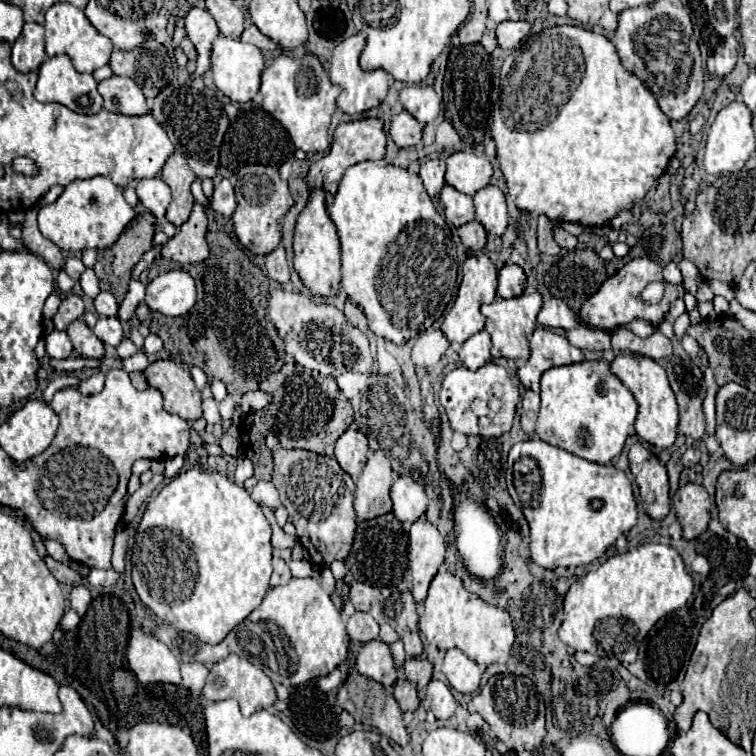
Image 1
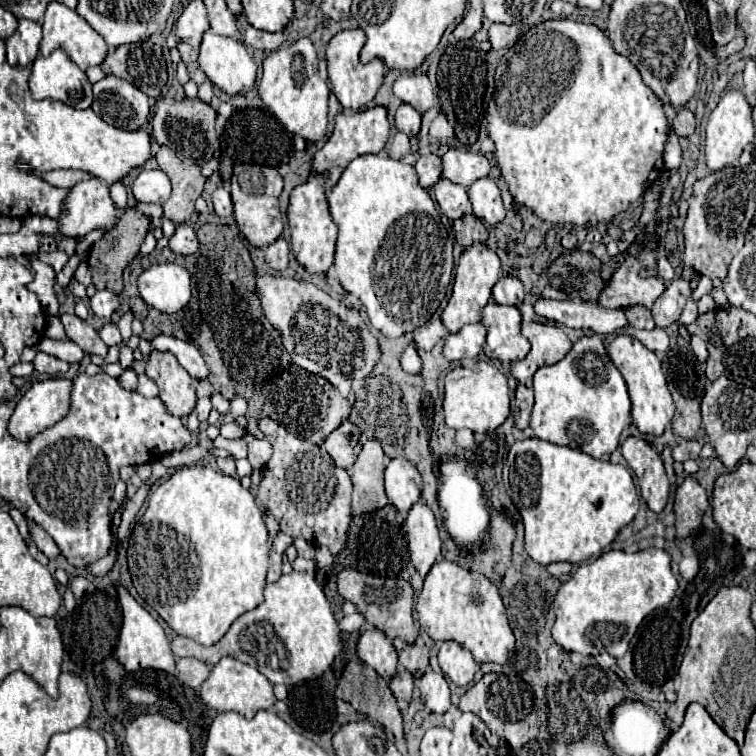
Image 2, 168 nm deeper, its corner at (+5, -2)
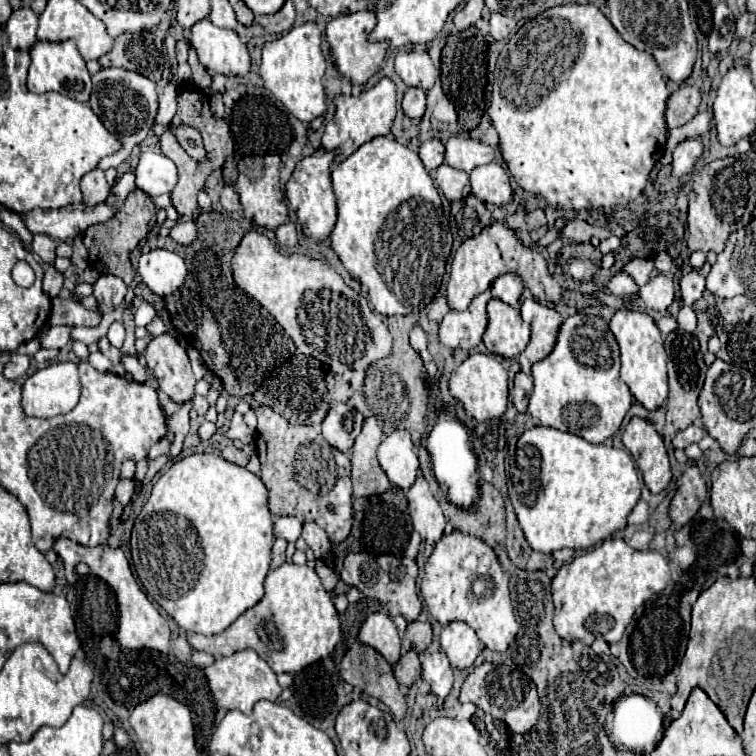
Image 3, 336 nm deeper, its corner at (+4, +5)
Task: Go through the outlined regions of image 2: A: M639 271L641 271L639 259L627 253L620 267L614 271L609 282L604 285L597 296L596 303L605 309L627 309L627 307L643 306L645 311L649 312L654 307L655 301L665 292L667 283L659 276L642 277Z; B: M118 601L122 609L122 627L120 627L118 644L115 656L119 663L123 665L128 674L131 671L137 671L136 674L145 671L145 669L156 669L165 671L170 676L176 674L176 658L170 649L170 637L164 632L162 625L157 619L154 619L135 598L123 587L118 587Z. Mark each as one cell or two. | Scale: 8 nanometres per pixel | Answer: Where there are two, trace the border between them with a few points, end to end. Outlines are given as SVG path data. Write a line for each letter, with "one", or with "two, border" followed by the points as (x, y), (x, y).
A: one
B: one

